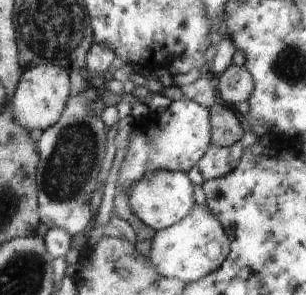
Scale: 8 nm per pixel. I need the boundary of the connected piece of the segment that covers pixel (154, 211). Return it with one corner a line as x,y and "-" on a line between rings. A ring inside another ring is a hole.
159,169
146,174
128,193
133,213
145,224
155,230
162,230
181,221
191,214
195,207
193,185
187,173
177,173
169,169

